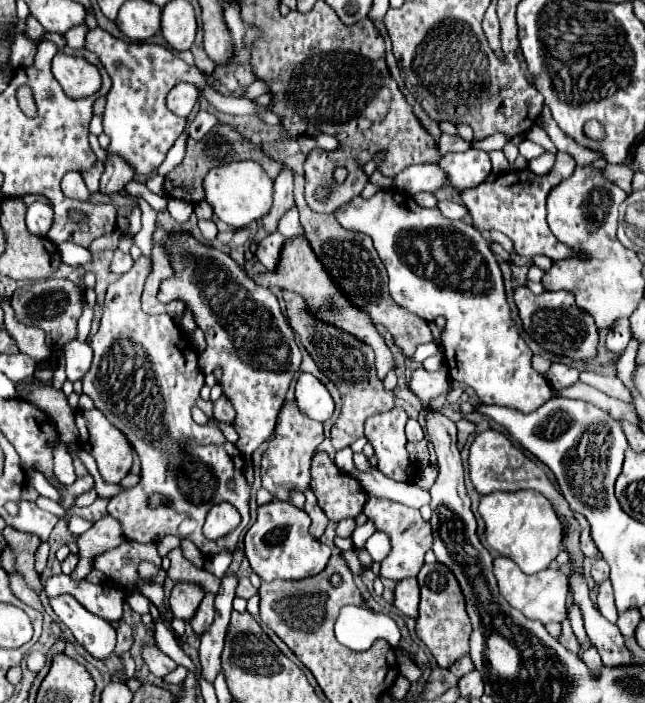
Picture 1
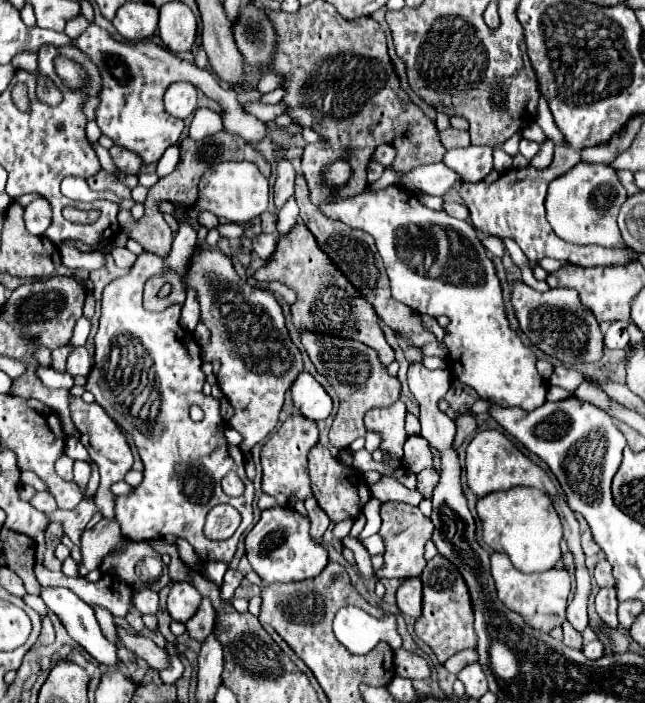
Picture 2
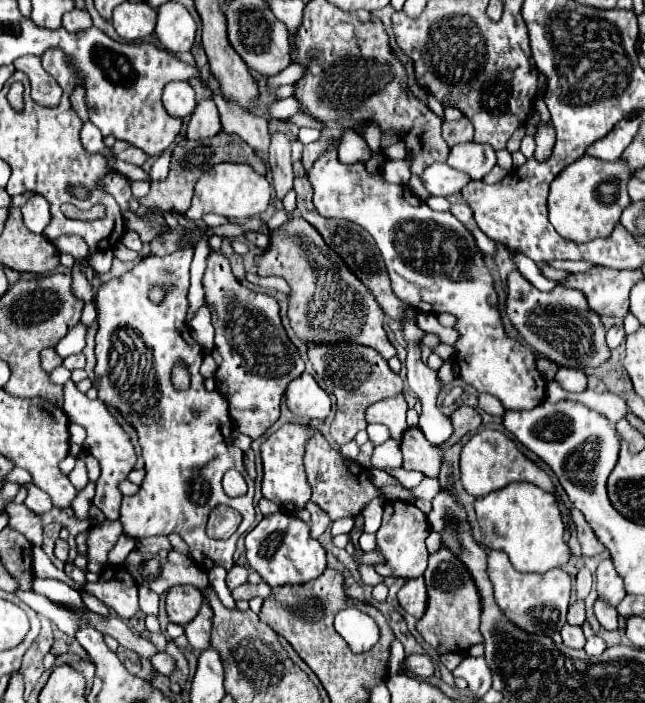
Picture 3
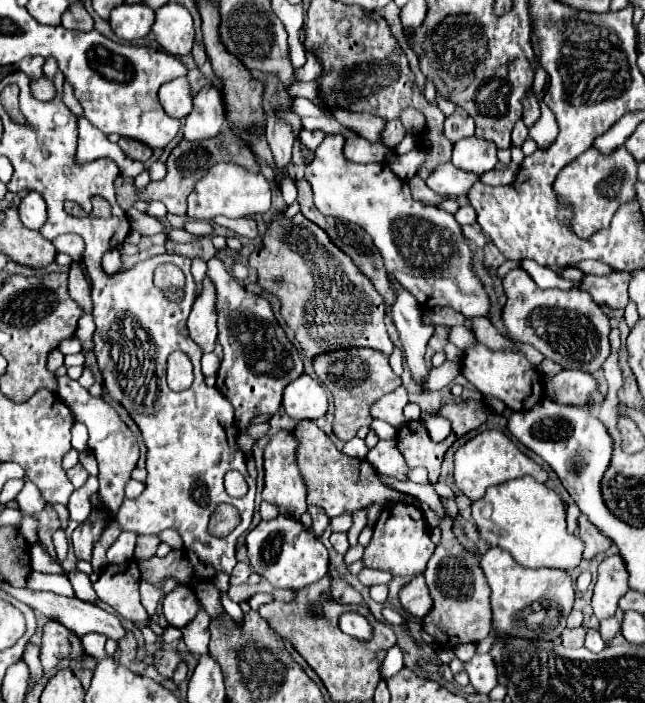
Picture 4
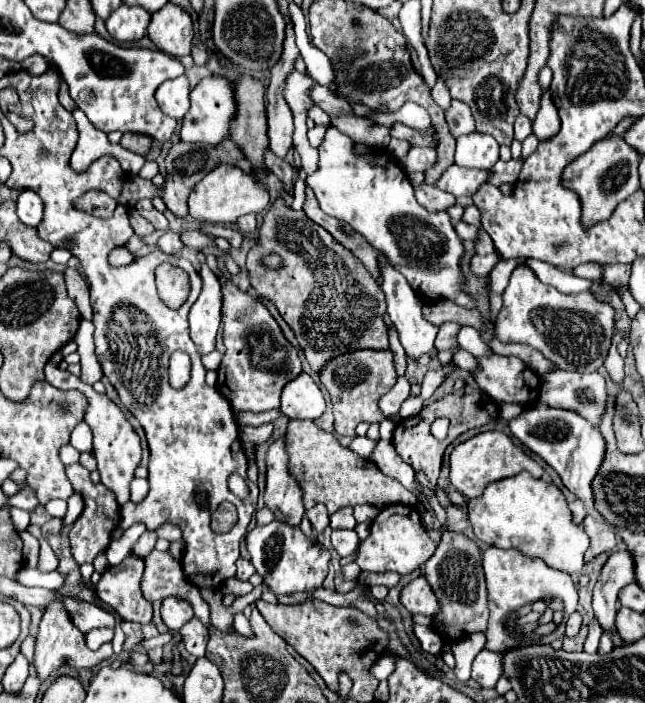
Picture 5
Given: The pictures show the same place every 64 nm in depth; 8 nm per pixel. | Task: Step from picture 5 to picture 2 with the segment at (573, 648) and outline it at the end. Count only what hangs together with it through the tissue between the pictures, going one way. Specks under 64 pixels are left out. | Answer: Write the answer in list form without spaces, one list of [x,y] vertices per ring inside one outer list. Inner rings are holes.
[[[564,622],[562,628],[564,628],[564,644],[570,648],[582,648],[582,634],[568,622]]]

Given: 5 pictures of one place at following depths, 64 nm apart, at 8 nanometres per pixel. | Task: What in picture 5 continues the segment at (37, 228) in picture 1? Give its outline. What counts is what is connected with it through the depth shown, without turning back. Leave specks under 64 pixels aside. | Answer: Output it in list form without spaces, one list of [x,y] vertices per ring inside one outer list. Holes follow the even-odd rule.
[[[22,190],[18,200],[16,200],[16,206],[18,206],[18,218],[28,224],[28,226],[38,226],[40,220],[42,220],[42,210],[44,210],[44,204],[40,200],[40,196],[32,190]]]

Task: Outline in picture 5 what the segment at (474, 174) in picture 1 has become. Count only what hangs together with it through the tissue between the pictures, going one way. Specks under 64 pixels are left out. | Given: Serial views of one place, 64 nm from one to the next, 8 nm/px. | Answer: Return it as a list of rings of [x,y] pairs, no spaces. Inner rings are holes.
[[[472,132],[456,140],[456,164],[464,168],[488,170],[498,162],[498,144],[492,136]]]

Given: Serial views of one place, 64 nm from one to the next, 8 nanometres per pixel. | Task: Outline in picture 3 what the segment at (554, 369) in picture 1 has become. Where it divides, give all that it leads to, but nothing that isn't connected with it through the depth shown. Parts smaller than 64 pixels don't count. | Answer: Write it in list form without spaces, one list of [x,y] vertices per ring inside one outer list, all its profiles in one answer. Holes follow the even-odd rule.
[[[560,368],[556,378],[560,388],[568,390],[568,392],[584,392],[588,388],[588,376],[582,370],[574,370],[574,368]]]

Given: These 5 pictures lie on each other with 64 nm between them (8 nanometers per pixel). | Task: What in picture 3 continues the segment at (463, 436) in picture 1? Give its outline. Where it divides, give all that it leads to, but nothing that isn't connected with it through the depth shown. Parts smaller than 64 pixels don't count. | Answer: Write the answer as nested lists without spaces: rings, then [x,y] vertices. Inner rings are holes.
[[[460,406],[456,408],[452,414],[450,414],[450,420],[452,420],[452,426],[454,426],[454,434],[452,438],[446,442],[446,446],[450,444],[458,443],[458,440],[476,430],[480,424],[482,424],[482,418],[480,418],[480,412],[476,408],[470,408],[470,406]]]

